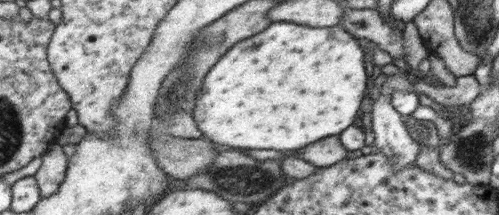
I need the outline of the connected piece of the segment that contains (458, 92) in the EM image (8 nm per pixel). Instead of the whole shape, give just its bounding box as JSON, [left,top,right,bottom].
[417,75,480,109]

